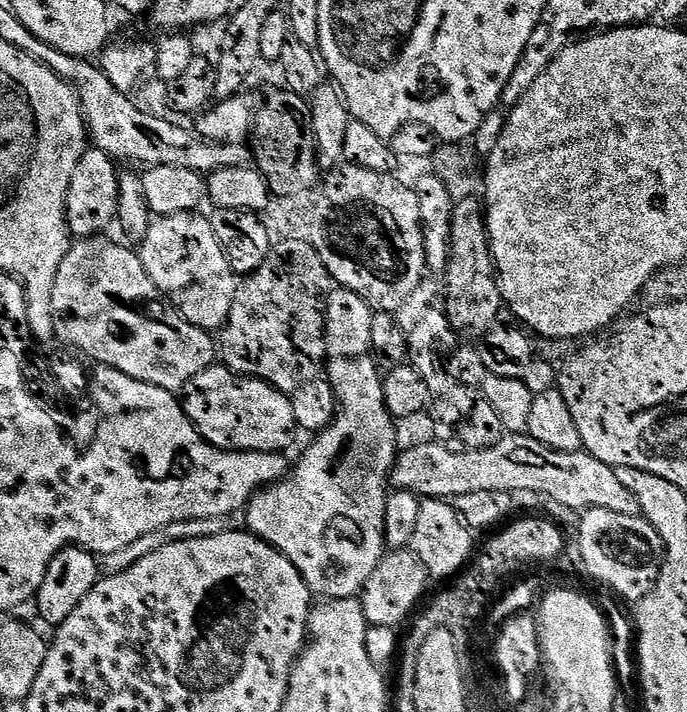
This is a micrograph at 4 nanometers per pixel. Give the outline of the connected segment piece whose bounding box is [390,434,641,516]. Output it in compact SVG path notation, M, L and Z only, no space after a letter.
M508 434L494 446L475 450L457 450L444 442L431 443L416 444L399 453L390 477L399 491L447 501L462 494L474 494L477 490L502 490L513 494L536 492L564 508L601 508L614 510L614 514L641 515L638 498L618 482L616 469L598 462L589 452L550 450L527 434Z

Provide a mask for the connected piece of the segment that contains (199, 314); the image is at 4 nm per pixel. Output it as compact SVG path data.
M183 212L153 219L138 255L146 274L165 298L191 324L209 330L223 329L234 306L238 274L230 266L212 229L211 219L196 212Z

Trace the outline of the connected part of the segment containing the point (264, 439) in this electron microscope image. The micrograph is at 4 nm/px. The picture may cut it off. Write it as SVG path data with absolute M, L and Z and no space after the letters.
M213 366L202 370L183 389L182 403L190 422L200 431L204 439L215 448L226 448L230 452L278 452L287 453L288 447L296 440L298 429L291 399L264 380L252 376L241 376L227 366Z

